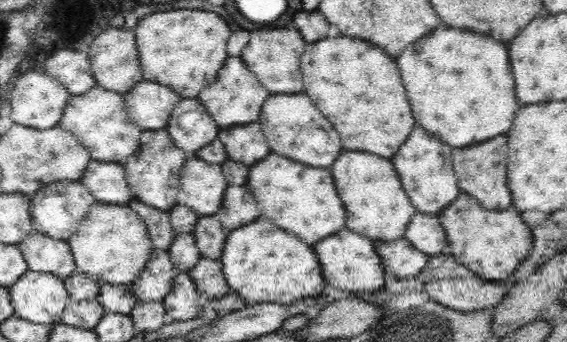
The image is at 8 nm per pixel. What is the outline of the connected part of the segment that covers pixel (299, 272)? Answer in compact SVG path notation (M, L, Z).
M255 219L245 227L227 232L219 261L230 289L237 291L249 305L277 302L287 306L298 299L321 294L325 285L321 264L311 247L275 227L269 219Z

